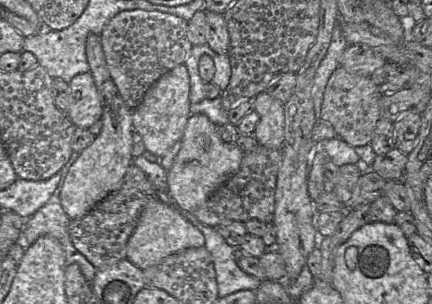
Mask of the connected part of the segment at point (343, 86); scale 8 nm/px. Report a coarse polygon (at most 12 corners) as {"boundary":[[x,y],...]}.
{"boundary":[[339,66],[320,120],[353,148],[370,144],[380,100],[370,77]]}

